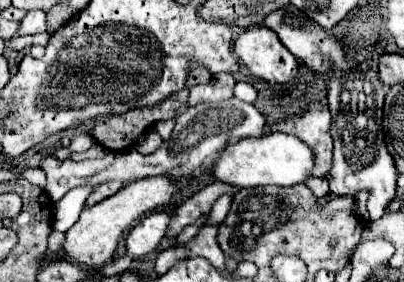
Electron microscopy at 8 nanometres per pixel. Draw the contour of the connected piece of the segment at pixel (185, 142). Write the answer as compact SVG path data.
M236 98L220 100L214 104L196 104L192 108L186 108L186 112L176 120L176 126L172 130L172 136L162 142L162 146L148 156L142 156L134 148L124 152L108 152L100 160L58 160L54 154L40 160L40 168L46 172L48 196L56 202L60 200L68 190L76 186L88 186L88 184L100 184L108 180L120 180L124 184L148 178L148 176L170 176L170 178L196 178L208 170L210 156L218 156L220 150L226 146L228 140L240 140L246 136L264 136L264 116L248 102L240 102Z

